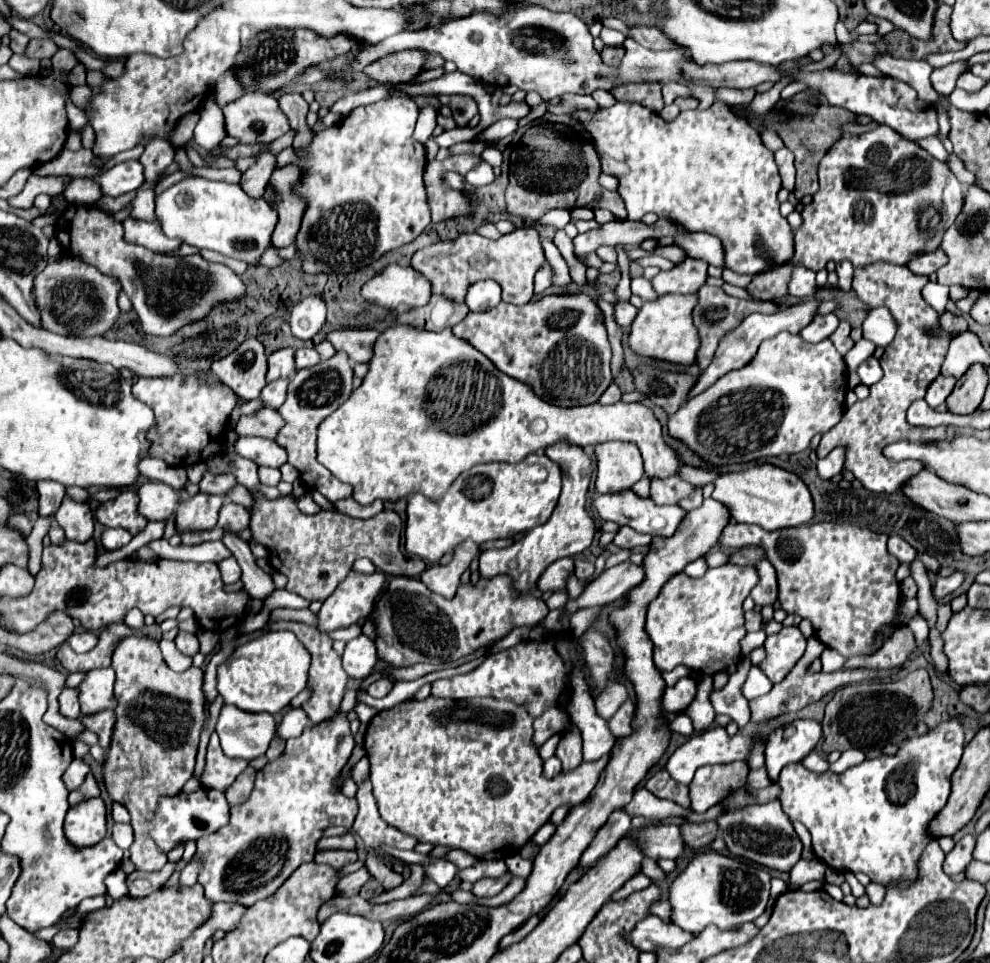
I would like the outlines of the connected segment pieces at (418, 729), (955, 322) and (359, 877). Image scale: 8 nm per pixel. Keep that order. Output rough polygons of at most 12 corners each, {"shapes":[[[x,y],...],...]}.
{"shapes":[[[430,695],[364,735],[380,815],[478,859],[588,799],[532,715]],[[950,311],[942,313],[940,325],[950,333],[968,329],[966,319]],[[366,867],[338,881],[338,895],[350,897],[370,879]]]}

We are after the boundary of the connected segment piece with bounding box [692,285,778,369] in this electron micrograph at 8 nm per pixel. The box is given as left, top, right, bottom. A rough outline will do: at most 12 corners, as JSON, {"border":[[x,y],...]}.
{"border":[[722,287],[698,291],[698,369],[718,341],[752,313],[774,313],[776,301],[738,299]]}

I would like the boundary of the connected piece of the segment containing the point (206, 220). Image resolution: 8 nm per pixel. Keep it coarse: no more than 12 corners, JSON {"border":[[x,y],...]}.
{"border":[[188,177],[156,197],[168,237],[260,265],[278,213]]}

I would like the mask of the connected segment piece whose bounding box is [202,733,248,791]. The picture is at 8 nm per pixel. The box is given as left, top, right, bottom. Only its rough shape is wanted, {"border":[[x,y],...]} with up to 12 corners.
{"border":[[210,735],[202,785],[226,791],[248,761],[226,757]]}

